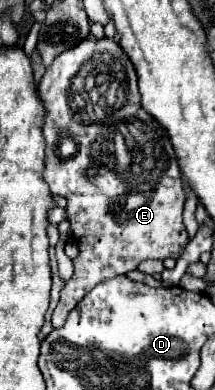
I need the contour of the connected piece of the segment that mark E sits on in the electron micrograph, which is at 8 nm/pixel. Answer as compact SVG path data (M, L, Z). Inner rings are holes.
M87 37L73 49L67 49L59 57L55 57L55 61L47 67L45 75L39 81L37 95L45 105L43 179L49 185L51 193L67 199L65 211L79 247L79 255L73 261L75 273L63 287L59 305L53 311L53 327L59 329L65 325L67 315L97 283L113 279L117 275L125 275L137 269L145 259L179 259L181 251L189 243L189 235L183 225L185 189L169 135L141 107L135 67L113 39ZM63 135L69 135L77 143L77 153L69 159L63 159L57 153L57 143Z

